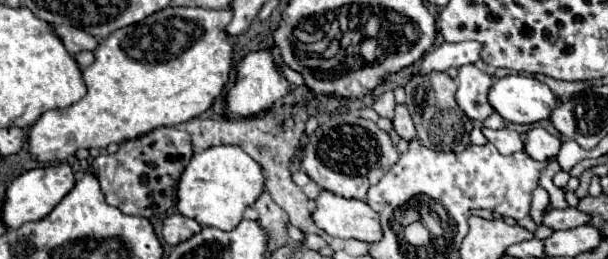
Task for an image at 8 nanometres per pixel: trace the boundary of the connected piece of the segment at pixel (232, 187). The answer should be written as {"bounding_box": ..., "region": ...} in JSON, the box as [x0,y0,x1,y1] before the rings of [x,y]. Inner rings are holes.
{"bounding_box":[177,145,263,231],"region":[[[237,145],[211,147],[203,153],[195,153],[191,163],[185,167],[177,187],[177,211],[199,221],[199,225],[231,231],[241,223],[243,211],[257,201],[263,189],[263,169],[243,149]]]}

